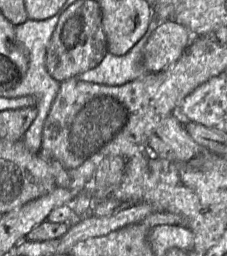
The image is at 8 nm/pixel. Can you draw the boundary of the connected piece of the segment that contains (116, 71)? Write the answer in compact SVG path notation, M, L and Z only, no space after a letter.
M153 18L146 34L125 55L117 56L108 51L98 66L77 75L77 77L93 83L123 85L150 73L142 63L144 46L161 22Z

